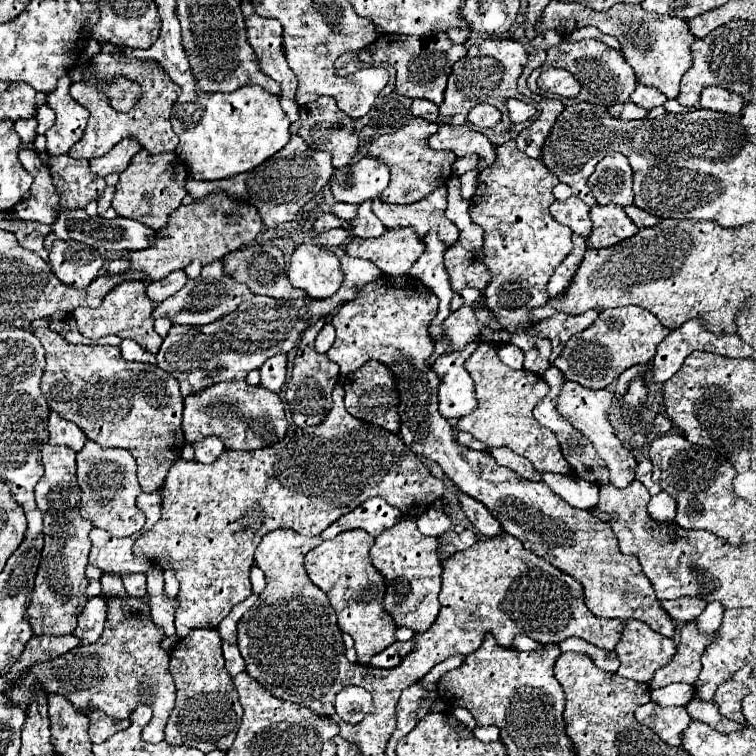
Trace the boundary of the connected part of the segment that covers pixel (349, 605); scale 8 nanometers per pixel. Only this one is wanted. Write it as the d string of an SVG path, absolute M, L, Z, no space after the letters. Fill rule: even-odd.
M353 529L337 535L331 541L323 541L319 547L305 555L305 571L309 579L327 593L343 633L349 633L355 641L359 663L369 663L373 655L383 651L395 641L395 623L383 609L385 581L369 559L373 537L367 531Z

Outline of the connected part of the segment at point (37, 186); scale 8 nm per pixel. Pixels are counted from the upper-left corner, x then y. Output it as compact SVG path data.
M21 143L19 159L23 167L33 175L33 185L29 189L29 195L25 195L25 199L17 203L13 211L23 221L37 221L37 223L51 225L55 221L55 205L59 203L59 195L51 181L49 169L43 165L33 145Z

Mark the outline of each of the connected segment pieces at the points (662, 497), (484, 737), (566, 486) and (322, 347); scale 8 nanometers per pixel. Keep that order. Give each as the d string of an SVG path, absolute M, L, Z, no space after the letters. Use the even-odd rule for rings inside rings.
M661 491L659 495L651 497L647 511L649 511L649 515L651 515L655 521L661 521L661 523L673 523L673 521L675 521L677 503L675 503L675 499L673 499L671 495L667 495L665 491Z
M479 725L475 731L475 737L479 739L479 741L485 741L485 743L491 743L491 741L497 741L499 739L499 729L497 727L493 727L493 725Z
M545 473L541 477L543 477L543 483L547 483L561 499L565 499L569 505L577 509L591 509L599 501L599 487L579 479L573 473L571 475Z
M327 323L327 325L321 329L321 333L317 335L317 339L315 339L315 349L321 351L321 353L327 353L329 347L333 345L333 341L335 341L335 331L333 331L333 327Z

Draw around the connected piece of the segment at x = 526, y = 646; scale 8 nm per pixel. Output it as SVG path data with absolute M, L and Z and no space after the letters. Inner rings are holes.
M517 635L517 637L513 639L511 647L517 649L517 651L541 651L541 649L543 649L543 645L533 643L533 639L529 639L527 635Z

